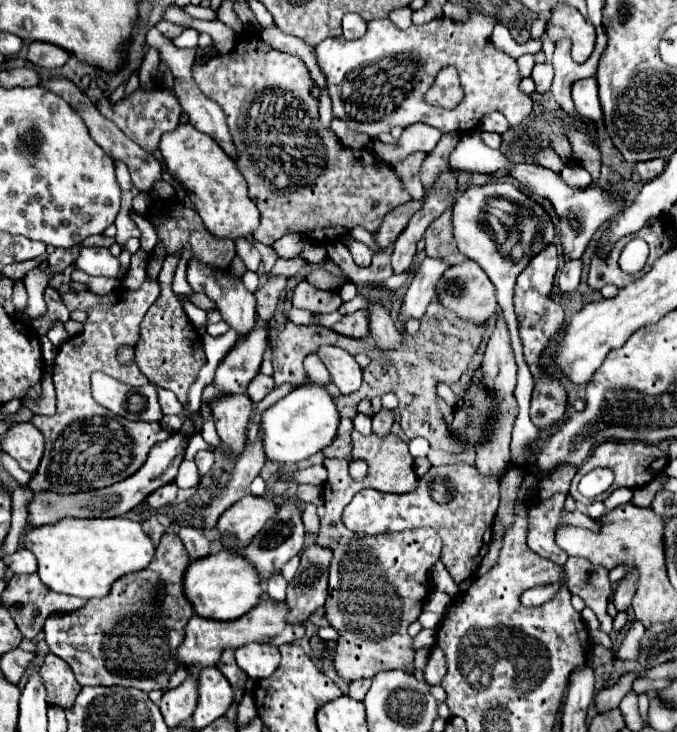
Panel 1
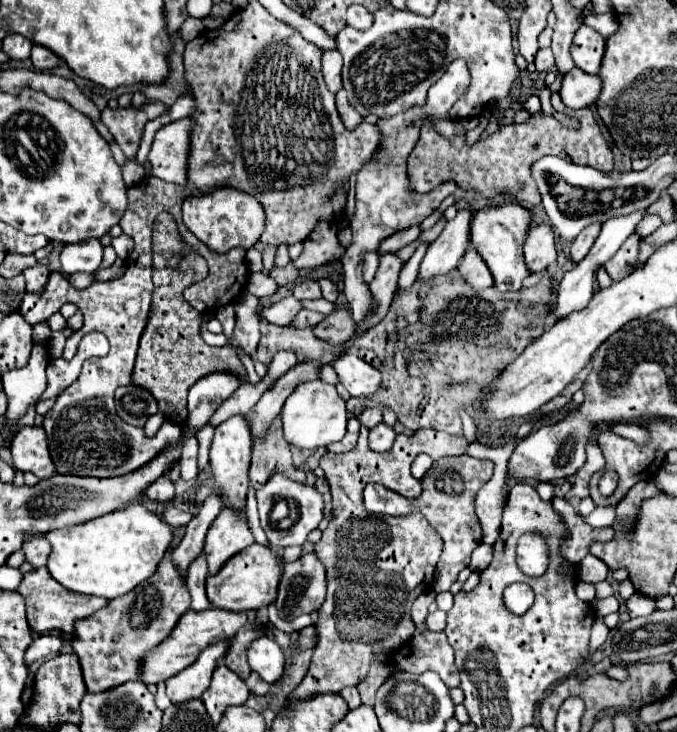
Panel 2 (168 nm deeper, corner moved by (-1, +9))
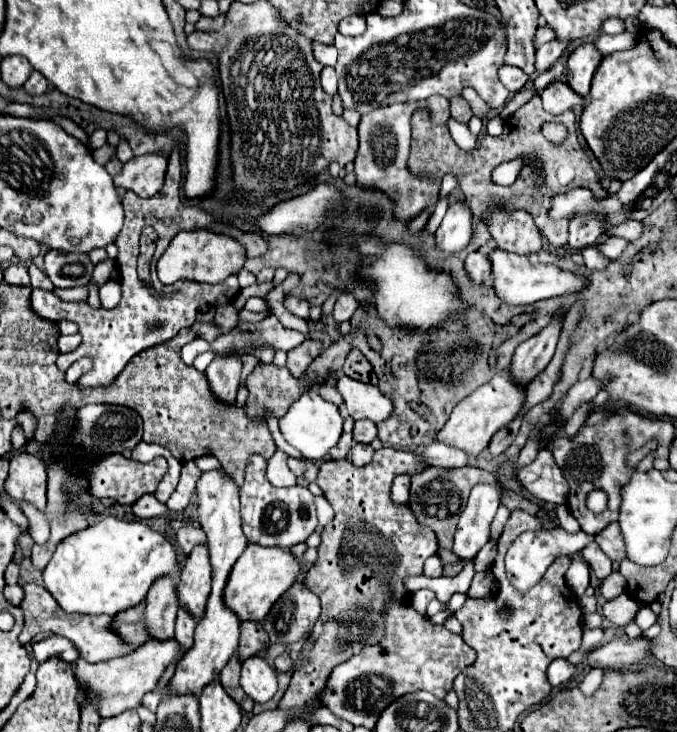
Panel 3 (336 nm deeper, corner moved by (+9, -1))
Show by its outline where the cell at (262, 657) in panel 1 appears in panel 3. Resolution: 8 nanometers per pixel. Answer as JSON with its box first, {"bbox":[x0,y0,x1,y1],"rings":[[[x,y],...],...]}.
{"bbox":[240,656,278,702],"rings":[[[252,656],[244,660],[242,664],[242,676],[240,676],[242,690],[254,700],[254,702],[268,702],[274,698],[278,684],[276,684],[276,670],[260,656]]]}

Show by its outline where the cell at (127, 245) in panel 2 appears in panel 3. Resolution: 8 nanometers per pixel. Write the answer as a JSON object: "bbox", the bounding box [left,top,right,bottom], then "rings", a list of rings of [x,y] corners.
{"bbox":[90,260,114,288],"rings":[[[106,260],[106,262],[100,262],[100,264],[96,264],[96,268],[94,268],[94,274],[92,274],[92,278],[90,278],[90,284],[96,284],[98,288],[102,286],[102,284],[106,284],[108,282],[108,278],[110,278],[110,272],[114,270],[114,260]]]}

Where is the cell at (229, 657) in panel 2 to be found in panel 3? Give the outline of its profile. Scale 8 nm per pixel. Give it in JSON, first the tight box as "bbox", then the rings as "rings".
{"bbox":[240,622,268,660],"rings":[[[242,622],[240,626],[240,660],[252,658],[268,646],[268,634],[264,632],[260,622]]]}

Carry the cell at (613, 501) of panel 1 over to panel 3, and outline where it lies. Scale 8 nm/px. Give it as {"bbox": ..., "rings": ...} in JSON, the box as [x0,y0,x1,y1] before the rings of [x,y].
{"bbox":[506,526,594,590],"rings":[[[560,526],[554,528],[554,530],[530,530],[530,532],[524,532],[508,548],[508,554],[506,554],[508,580],[518,590],[528,590],[528,588],[532,588],[534,584],[538,584],[542,580],[548,566],[554,564],[560,556],[574,556],[576,552],[580,552],[590,542],[594,542],[594,536],[588,536],[586,532],[566,534]]]}

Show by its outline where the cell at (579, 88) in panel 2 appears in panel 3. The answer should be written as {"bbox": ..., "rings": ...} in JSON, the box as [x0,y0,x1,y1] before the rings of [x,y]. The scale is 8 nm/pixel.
{"bbox":[540,82,586,114],"rings":[[[554,82],[548,88],[544,88],[540,92],[542,98],[542,108],[548,114],[562,114],[574,106],[582,106],[586,100],[576,96],[576,92],[572,92],[572,88],[564,82]]]}

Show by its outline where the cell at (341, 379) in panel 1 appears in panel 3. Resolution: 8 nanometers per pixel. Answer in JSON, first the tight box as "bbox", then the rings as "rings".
{"bbox":[336,376,394,424],"rings":[[[340,376],[336,388],[342,394],[342,398],[348,406],[348,414],[354,420],[368,418],[378,424],[378,422],[384,422],[390,418],[394,406],[390,402],[390,398],[378,390],[378,386],[360,384],[348,376]]]}

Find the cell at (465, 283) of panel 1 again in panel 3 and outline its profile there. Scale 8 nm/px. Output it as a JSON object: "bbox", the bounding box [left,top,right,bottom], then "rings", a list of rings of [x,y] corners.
{"bbox":[466,252,492,284],"rings":[[[470,252],[468,258],[466,258],[466,270],[472,278],[472,282],[480,284],[480,282],[486,282],[488,276],[492,274],[492,268],[490,268],[490,258],[482,252]]]}

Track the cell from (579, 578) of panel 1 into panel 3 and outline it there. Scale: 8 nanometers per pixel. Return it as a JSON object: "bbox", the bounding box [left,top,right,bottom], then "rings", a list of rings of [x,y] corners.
{"bbox":[548,660,576,686],"rings":[[[554,660],[550,666],[548,666],[548,682],[552,686],[558,686],[562,682],[568,682],[570,676],[576,672],[576,666],[568,664],[566,660]]]}

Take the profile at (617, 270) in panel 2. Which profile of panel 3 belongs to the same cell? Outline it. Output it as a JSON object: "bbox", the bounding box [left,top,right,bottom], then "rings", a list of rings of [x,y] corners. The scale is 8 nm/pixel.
{"bbox":[580,246,608,270],"rings":[[[588,246],[588,248],[584,248],[582,252],[580,252],[582,256],[584,256],[584,264],[586,264],[586,268],[590,268],[590,270],[600,270],[600,268],[606,268],[608,266],[608,258],[606,256],[602,256],[594,246]]]}

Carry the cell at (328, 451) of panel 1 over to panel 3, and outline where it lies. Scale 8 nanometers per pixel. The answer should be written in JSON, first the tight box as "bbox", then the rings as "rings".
{"bbox":[330,434,354,460],"rings":[[[342,434],[342,438],[338,440],[338,444],[330,450],[330,456],[332,456],[334,460],[342,460],[342,458],[346,458],[346,454],[350,452],[352,446],[354,446],[352,434]]]}

